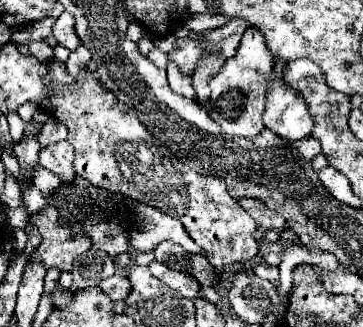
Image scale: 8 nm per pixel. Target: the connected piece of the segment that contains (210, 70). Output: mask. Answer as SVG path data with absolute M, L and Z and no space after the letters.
M232 19L226 25L202 33L190 31L190 37L200 43L202 55L198 61L198 67L192 74L192 85L198 95L198 103L206 105L210 97L210 79L224 67L226 59L236 55L238 43L246 31L246 21L242 19Z

